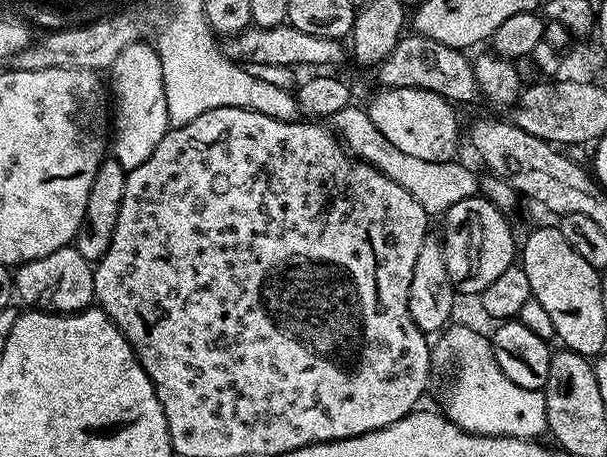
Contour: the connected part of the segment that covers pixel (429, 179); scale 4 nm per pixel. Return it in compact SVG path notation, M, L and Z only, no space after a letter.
M351 104L342 108L329 117L328 126L354 157L370 163L381 174L400 184L400 188L404 188L404 192L408 192L412 200L416 200L416 204L424 208L427 216L445 215L446 210L452 208L452 204L460 204L460 200L468 200L479 193L480 178L478 182L477 176L468 167L461 166L458 160L448 162L420 160L417 156L407 156L400 152L400 148L395 148L381 135L380 128L372 124L372 120L361 105L358 107L357 104Z

